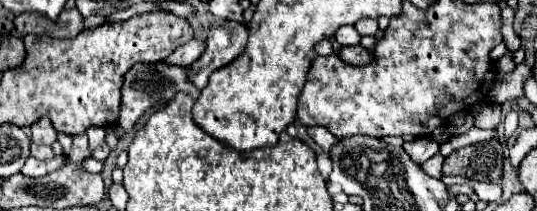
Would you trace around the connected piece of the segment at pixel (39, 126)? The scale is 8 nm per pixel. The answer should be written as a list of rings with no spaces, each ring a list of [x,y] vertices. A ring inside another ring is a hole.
[[[41,117],[31,125],[31,141],[37,145],[53,145],[57,141],[57,131],[53,129],[49,117]]]

